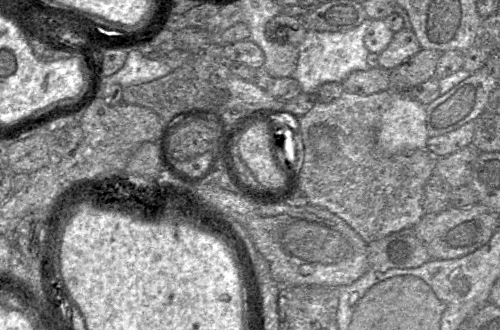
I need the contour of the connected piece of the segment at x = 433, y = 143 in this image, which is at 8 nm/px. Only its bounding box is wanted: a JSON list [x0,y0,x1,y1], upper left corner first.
[426,121,475,158]

